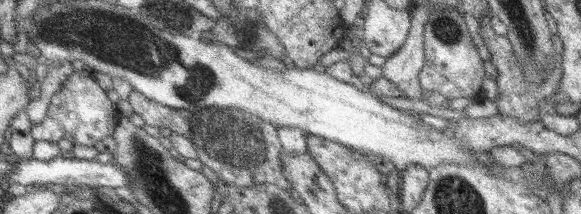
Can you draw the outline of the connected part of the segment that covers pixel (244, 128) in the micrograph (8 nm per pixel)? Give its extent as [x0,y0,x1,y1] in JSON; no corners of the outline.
[126,89,289,190]

